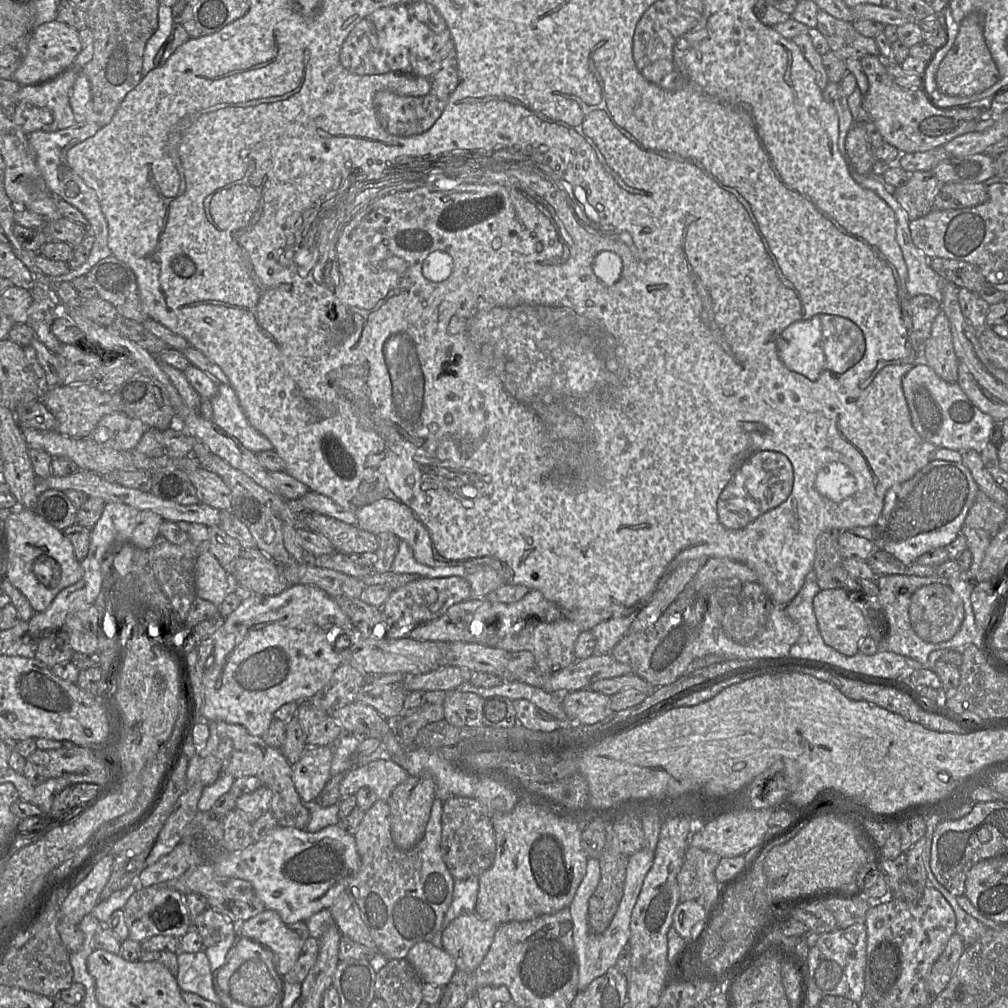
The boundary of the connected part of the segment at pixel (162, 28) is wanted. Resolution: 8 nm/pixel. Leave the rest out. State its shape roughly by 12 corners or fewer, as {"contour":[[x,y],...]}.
{"contour":[[159,4],[158,28],[146,43],[143,76],[174,29],[172,8]]}

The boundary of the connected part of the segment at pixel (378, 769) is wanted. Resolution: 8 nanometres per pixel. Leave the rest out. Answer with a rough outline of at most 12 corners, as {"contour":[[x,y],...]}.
{"contour":[[382,758],[348,771],[341,798],[370,788],[379,800],[410,775]]}

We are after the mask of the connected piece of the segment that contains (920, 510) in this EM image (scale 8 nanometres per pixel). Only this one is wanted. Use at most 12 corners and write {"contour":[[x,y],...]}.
{"contour":[[931,460],[889,488],[878,549],[910,564],[961,532],[979,487]]}

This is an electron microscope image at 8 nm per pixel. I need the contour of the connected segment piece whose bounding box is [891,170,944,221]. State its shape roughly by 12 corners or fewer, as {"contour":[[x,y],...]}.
{"contour":[[931,171],[891,188],[909,220],[932,210],[944,186]]}

